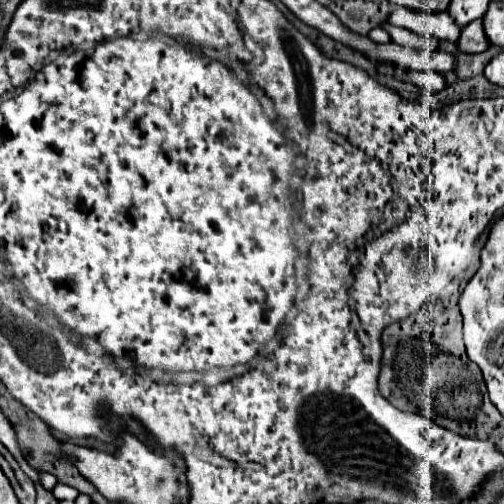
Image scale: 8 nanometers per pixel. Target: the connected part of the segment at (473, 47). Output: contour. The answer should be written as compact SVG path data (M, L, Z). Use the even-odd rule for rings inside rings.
M483 20L465 26L465 34L461 34L461 42L457 42L457 46L461 52L469 52L469 54L485 52L491 44L483 32Z

